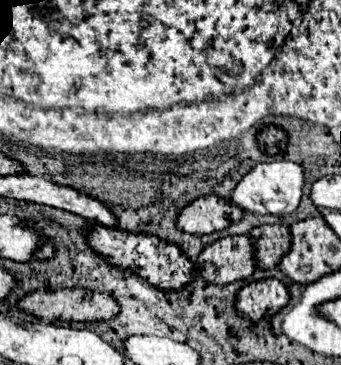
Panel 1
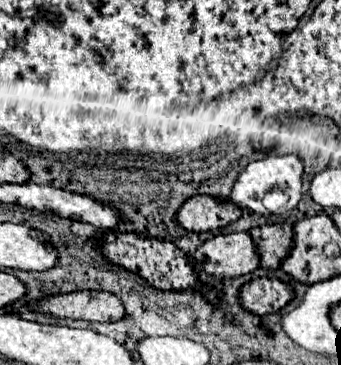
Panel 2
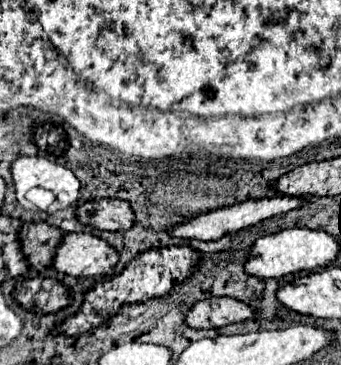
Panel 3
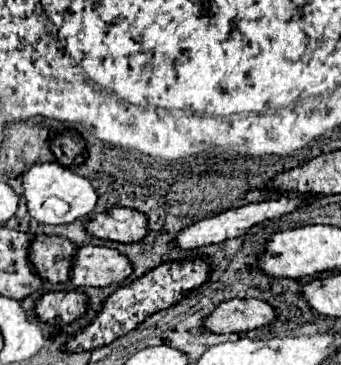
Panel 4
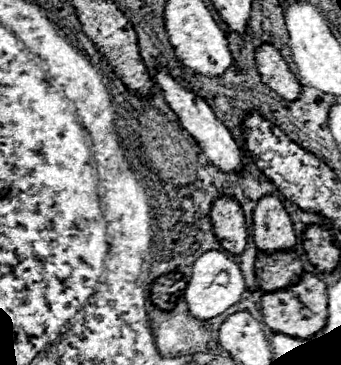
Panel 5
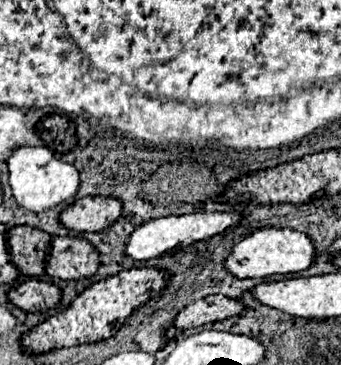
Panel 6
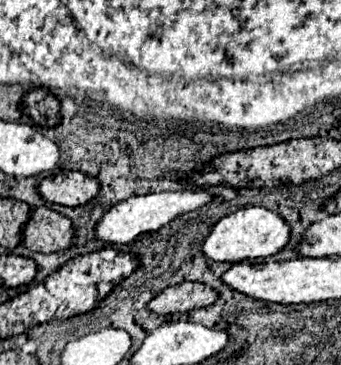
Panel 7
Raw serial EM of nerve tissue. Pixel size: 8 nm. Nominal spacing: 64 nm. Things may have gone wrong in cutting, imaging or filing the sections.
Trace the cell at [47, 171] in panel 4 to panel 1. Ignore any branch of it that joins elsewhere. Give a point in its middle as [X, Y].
[284, 181]

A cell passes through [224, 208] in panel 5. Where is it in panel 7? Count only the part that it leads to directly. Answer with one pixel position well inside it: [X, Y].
[76, 188]

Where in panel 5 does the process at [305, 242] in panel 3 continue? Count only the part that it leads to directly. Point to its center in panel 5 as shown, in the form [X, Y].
[199, 41]

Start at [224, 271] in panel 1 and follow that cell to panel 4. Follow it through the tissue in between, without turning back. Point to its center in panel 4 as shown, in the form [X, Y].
[97, 267]

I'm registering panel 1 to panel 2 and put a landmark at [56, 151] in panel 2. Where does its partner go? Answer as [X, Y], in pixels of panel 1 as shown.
[65, 151]

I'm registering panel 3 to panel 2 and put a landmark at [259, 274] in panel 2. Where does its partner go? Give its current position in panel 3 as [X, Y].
[59, 275]

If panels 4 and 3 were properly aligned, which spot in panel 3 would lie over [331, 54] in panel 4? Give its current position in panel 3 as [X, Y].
[316, 57]

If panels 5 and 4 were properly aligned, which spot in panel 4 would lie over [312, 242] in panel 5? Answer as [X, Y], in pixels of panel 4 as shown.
[61, 301]

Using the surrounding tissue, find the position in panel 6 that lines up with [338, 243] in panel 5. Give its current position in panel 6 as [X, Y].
[44, 313]

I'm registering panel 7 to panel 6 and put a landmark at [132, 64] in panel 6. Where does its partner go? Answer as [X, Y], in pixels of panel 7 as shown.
[124, 43]

